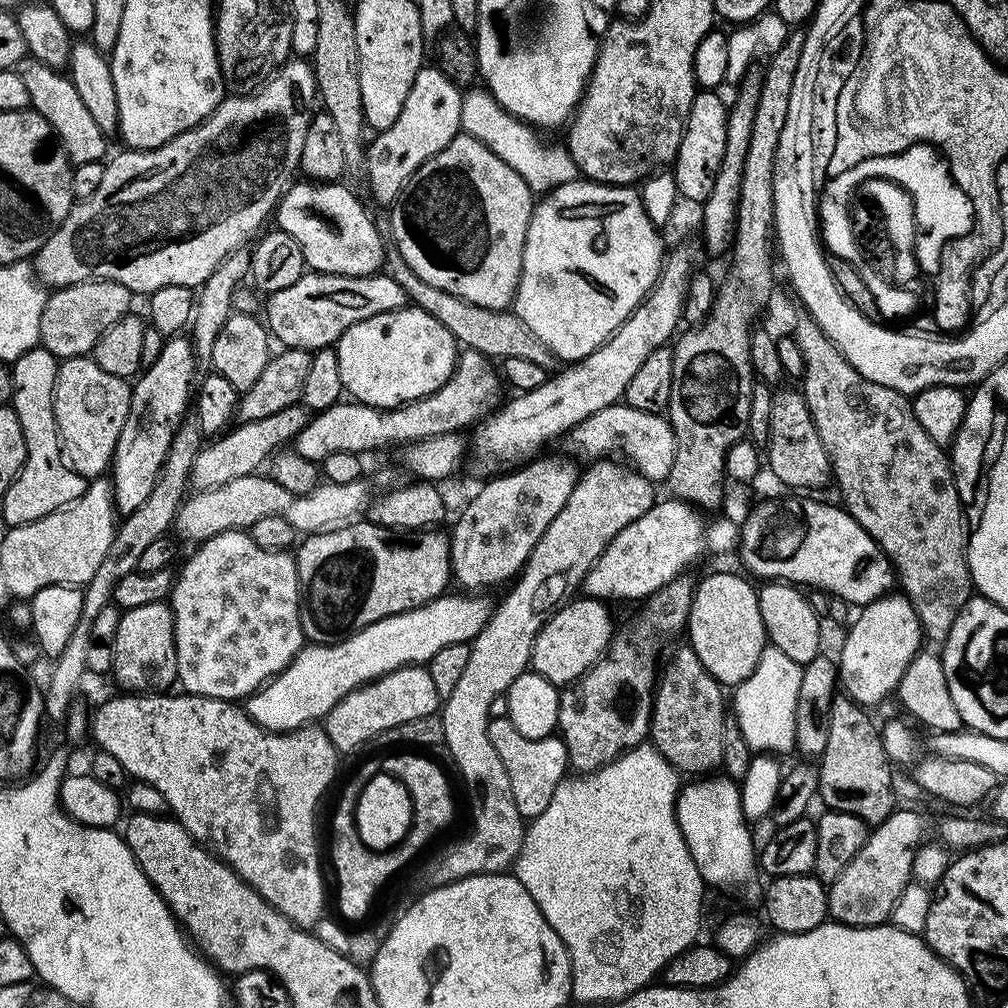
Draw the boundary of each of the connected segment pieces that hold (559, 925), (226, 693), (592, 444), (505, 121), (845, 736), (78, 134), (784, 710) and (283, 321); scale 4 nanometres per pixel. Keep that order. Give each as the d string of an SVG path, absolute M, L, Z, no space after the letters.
M641 746L629 748L623 756L617 756L611 764L605 764L603 768L587 774L569 775L554 790L554 798L550 798L550 806L542 810L527 825L522 850L516 856L514 875L517 880L526 886L530 898L542 910L546 922L562 938L562 942L568 951L568 957L572 963L572 994L571 999L581 1000L584 1004L604 1004L607 1000L619 1002L625 1000L630 994L647 988L652 980L663 973L664 968L675 956L685 952L687 948L697 943L700 932L700 911L704 908L704 891L706 885L700 877L698 866L682 838L682 830L676 821L676 798L682 787L682 780L677 769L663 756L655 746Z
M237 530L223 532L214 538L203 541L200 548L184 565L180 572L175 573L172 591L170 593L170 607L174 618L174 646L176 647L176 678L185 693L193 696L205 696L215 700L230 700L233 702L243 701L260 691L272 677L277 676L293 658L305 647L304 631L300 625L300 579L296 573L296 561L287 551L267 552L258 546L258 542L252 540L247 531Z
M617 402L590 414L574 429L574 437L592 455L592 458L604 458L609 454L625 452L627 459L647 480L667 481L670 466L674 466L675 447L670 446L673 437L672 425L661 413L634 410L629 404Z
M487 90L463 93L460 101L460 127L467 135L478 138L478 142L485 144L494 154L498 154L498 158L509 164L533 193L547 194L553 188L577 179L578 169L570 156L552 156L551 150L536 137L537 129L505 110Z
M837 694L832 699L832 717L830 718L830 738L826 738L826 750L818 757L820 769L819 799L824 799L825 809L854 814L862 818L869 826L880 824L897 807L896 792L892 789L892 771L894 765L888 759L886 750L880 741L877 725L872 725L872 720L867 716L865 709L855 700L844 694Z
M31 58L18 61L14 65L14 71L19 74L22 83L26 85L29 105L39 112L42 118L46 118L46 122L50 122L56 139L59 140L60 145L64 148L64 153L67 154L73 165L89 164L95 160L103 161L105 159L106 133L90 114L86 102L82 102L78 90L63 71Z
M765 647L758 666L740 684L735 685L736 709L734 715L746 742L757 753L780 754L793 751L796 742L796 707L798 706L798 686L802 686L804 668L786 658L782 650Z
M305 271L290 286L271 293L268 300L266 327L281 340L285 349L331 348L350 326L374 314L393 312L409 303L407 294L387 274L375 276L337 276L335 271Z

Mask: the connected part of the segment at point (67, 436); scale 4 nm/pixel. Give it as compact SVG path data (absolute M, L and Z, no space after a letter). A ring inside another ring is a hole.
M91 355L69 356L60 364L56 375L54 414L56 431L60 434L62 462L74 474L85 478L100 478L109 471L112 455L118 446L118 434L126 426L130 414L132 390L123 376L106 374Z

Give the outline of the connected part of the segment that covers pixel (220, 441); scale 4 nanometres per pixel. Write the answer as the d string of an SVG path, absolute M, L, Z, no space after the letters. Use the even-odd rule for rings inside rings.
M300 404L282 409L262 420L246 421L219 435L212 444L203 445L197 454L191 473L193 481L198 480L201 489L217 489L234 478L251 476L259 471L276 451L285 447L300 435L310 419L309 411ZM210 444L210 445L209 445ZM261 466L261 468L259 468Z

